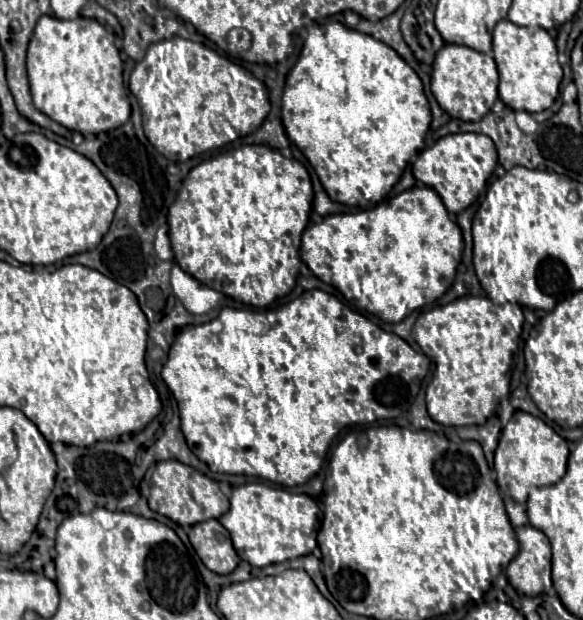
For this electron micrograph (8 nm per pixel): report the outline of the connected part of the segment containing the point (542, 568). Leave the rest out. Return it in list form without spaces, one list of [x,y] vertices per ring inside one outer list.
[[[532,525],[516,527],[520,551],[510,561],[506,575],[510,585],[528,597],[549,593],[551,577],[551,545],[548,537]]]

